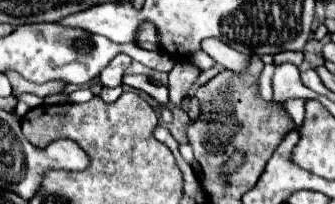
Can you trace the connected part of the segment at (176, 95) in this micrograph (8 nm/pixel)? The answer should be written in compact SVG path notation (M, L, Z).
M176 62L168 74L168 78L170 78L170 82L168 82L170 102L180 104L186 98L190 86L198 80L198 76L200 76L200 70L192 62Z

